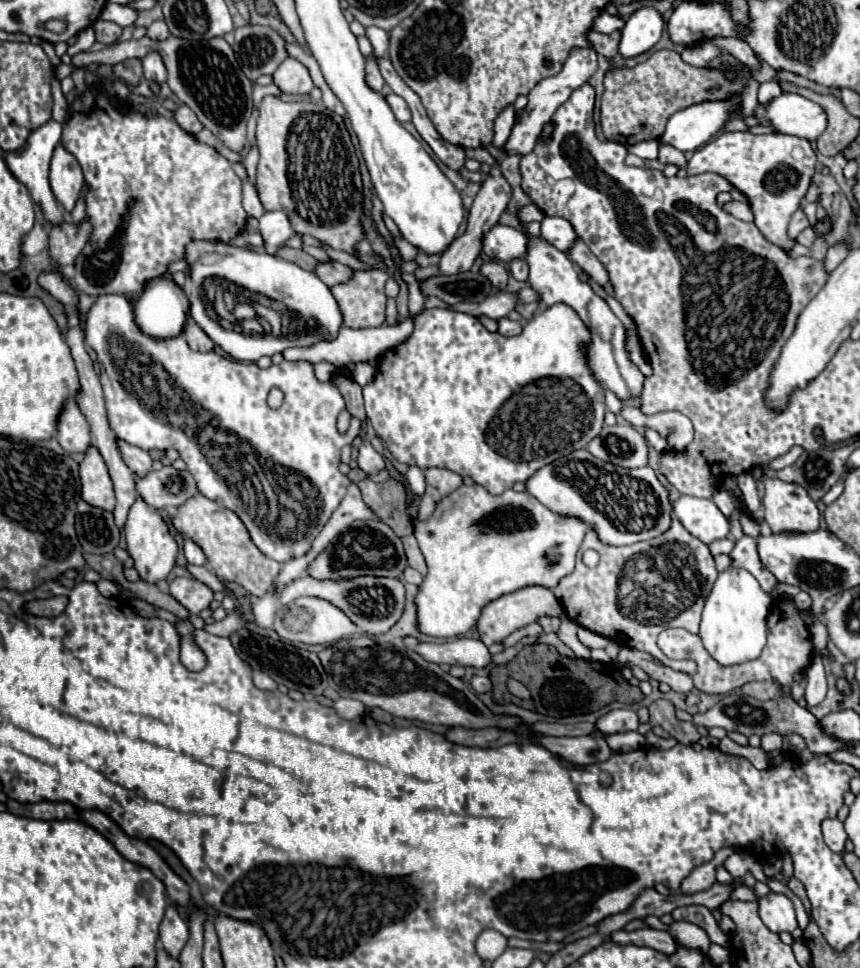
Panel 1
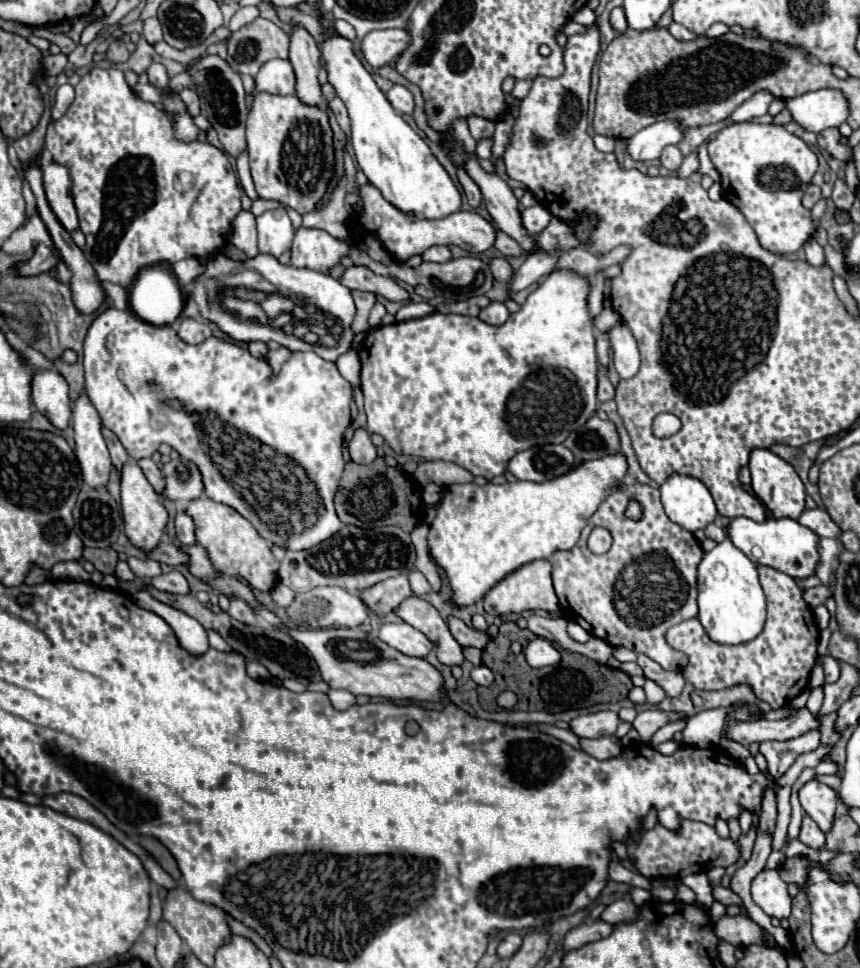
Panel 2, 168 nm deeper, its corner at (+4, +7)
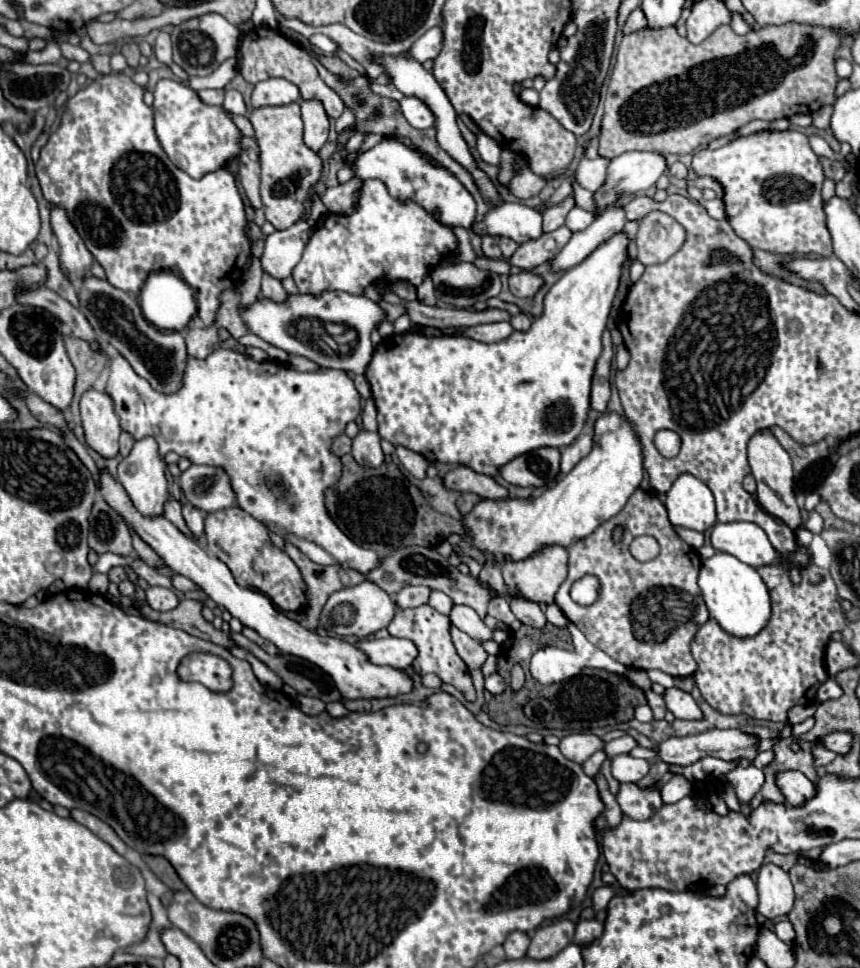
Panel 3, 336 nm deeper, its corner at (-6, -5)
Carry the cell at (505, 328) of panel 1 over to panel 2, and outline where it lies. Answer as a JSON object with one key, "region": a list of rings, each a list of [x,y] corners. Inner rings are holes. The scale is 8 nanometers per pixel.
{"region":[[[491,302],[485,310],[481,310],[479,318],[487,324],[503,324],[509,318],[509,310],[501,302]]]}

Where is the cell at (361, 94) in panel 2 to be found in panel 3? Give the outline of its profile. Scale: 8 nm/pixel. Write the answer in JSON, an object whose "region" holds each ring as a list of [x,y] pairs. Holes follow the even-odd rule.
{"region":[[[383,140],[381,144],[367,150],[363,156],[355,160],[355,176],[361,180],[377,178],[383,180],[391,192],[391,196],[399,200],[413,200],[433,214],[437,210],[441,214],[443,224],[469,228],[475,222],[475,200],[467,192],[467,188],[445,168],[431,166],[419,152],[407,148],[397,140]]]}

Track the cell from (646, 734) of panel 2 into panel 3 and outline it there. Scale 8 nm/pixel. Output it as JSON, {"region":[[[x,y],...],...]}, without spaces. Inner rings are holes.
{"region":[[[621,736],[617,740],[611,740],[607,746],[603,746],[603,752],[607,758],[615,758],[617,754],[627,754],[637,746],[637,742],[631,736]]]}

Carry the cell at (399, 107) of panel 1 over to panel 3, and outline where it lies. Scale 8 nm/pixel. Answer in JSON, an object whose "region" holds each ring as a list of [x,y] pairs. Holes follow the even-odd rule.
{"region":[[[405,96],[401,100],[401,110],[407,118],[407,122],[413,126],[413,128],[431,128],[435,118],[433,118],[433,112],[429,110],[429,106],[425,106],[425,102],[421,102],[419,98],[409,98]]]}

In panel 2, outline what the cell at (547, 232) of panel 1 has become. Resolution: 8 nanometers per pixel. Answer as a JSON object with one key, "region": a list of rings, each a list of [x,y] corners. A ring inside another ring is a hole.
{"region":[[[535,204],[531,208],[521,208],[521,218],[523,218],[525,228],[531,234],[539,234],[539,232],[543,232],[549,226],[553,216],[543,204]]]}

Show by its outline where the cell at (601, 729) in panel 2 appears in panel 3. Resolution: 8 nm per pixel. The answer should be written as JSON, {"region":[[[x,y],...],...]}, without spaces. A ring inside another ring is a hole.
{"region":[[[569,734],[569,736],[561,738],[559,750],[561,750],[561,754],[565,754],[565,758],[569,758],[577,764],[583,764],[593,752],[603,750],[603,742],[601,742],[601,738],[597,738],[593,734]]]}

